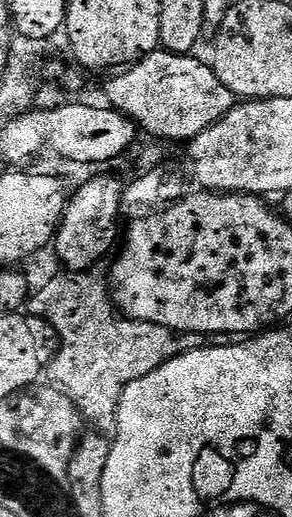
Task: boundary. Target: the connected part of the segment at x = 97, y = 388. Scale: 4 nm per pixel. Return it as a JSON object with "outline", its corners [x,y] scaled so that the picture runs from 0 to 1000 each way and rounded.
{"outline":[[[205,530],[202,534],[178,540],[171,547],[147,559],[134,559],[120,569],[103,571],[92,582],[96,602],[113,602],[120,609],[144,611],[175,632],[195,640],[195,658],[209,667],[195,673],[195,683],[182,689],[182,698],[164,698],[161,704],[161,727],[168,720],[164,741],[185,750],[205,750],[216,762],[229,762],[229,770],[243,770],[243,778],[277,795],[281,807],[295,814],[305,812],[322,830],[349,839],[387,839],[401,832],[401,787],[414,776],[414,764],[421,754],[435,747],[449,747],[449,739],[462,739],[476,731],[490,731],[503,723],[517,723],[531,716],[545,716],[545,708],[558,708],[572,700],[586,700],[606,689],[620,689],[630,681],[664,681],[668,677],[695,677],[699,673],[747,673],[750,669],[818,669],[839,663],[846,652],[832,646],[736,646],[733,650],[712,650],[709,646],[682,646],[678,642],[603,642],[586,638],[572,631],[545,631],[541,627],[521,627],[500,619],[449,619],[438,611],[418,607],[401,590],[390,588],[387,576],[370,555],[360,557],[332,542],[301,542],[301,532],[291,530]]]}

